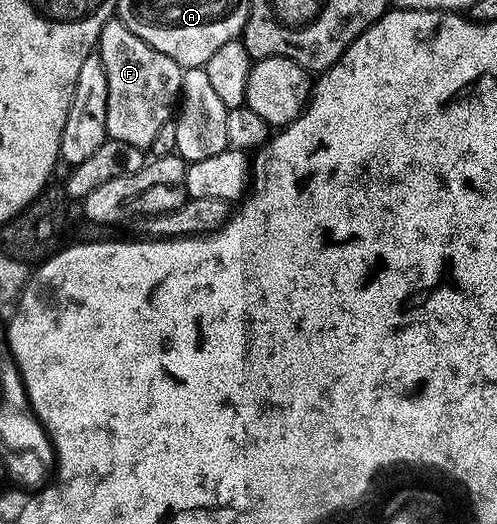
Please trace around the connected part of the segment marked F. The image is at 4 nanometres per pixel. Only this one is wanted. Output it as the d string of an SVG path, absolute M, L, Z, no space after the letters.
M118 17L110 18L106 21L106 25L102 25L98 54L106 69L106 89L108 90L106 129L108 137L126 141L126 145L134 145L141 149L151 148L158 129L162 129L162 125L166 125L166 121L174 118L174 112L177 110L178 100L181 96L182 69L174 60L166 57L166 53L158 53L158 49L146 45L146 41L142 41L142 37L138 37L138 33L130 33L130 29L126 29L126 25Z

